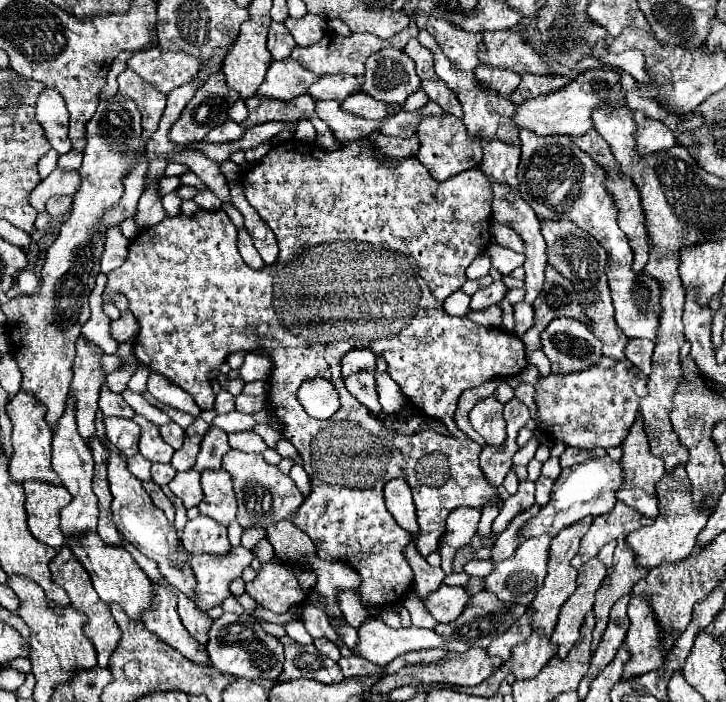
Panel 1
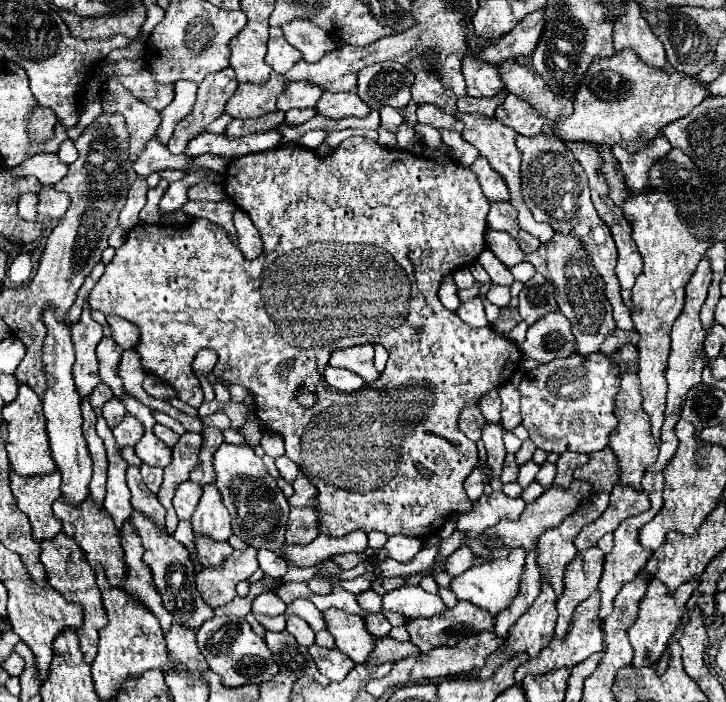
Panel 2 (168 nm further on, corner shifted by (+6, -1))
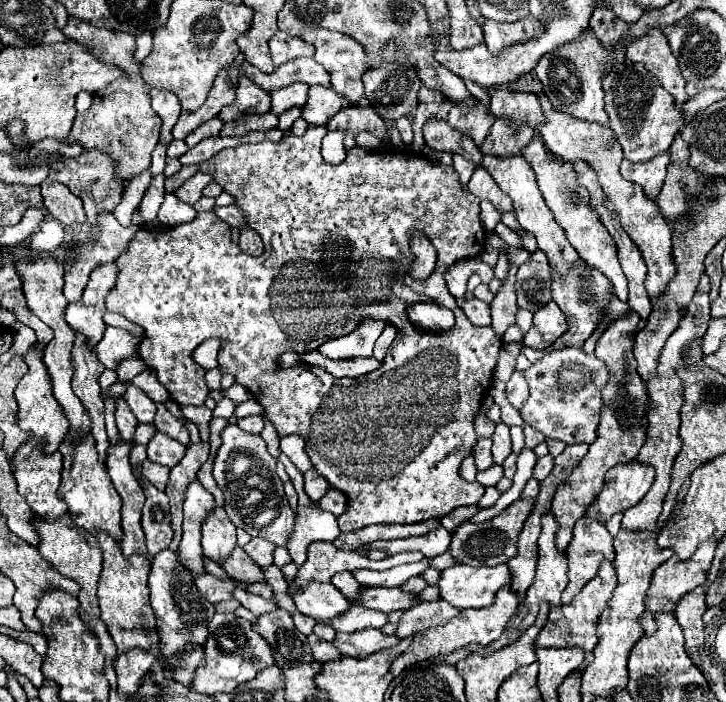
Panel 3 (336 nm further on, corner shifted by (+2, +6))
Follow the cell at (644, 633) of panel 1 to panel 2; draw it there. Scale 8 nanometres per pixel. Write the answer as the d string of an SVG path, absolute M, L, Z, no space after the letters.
M649 580L647 594L641 600L639 616L637 616L635 624L629 628L629 640L635 650L635 656L633 656L635 666L647 666L661 658L661 654L667 648L667 640L677 630L677 624L681 624L685 604L687 604L691 592L697 588L697 584L699 584L699 580L689 580L689 582L681 584L677 590L667 590L665 584L661 584L661 580Z

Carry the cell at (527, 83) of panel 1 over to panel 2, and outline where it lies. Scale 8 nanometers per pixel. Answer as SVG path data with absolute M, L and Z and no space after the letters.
M507 94L505 102L497 108L495 116L499 120L505 120L509 128L513 128L521 136L537 136L541 134L543 118L523 100L519 100L515 94Z

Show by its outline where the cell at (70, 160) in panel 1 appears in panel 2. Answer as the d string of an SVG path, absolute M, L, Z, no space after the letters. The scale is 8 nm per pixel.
M37 154L33 158L27 158L13 170L13 178L23 176L35 176L41 184L53 186L55 182L62 180L67 174L67 164L63 164L55 154Z

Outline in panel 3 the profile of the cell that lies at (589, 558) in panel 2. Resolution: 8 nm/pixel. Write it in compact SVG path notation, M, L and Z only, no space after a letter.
M581 517L573 529L573 539L567 547L567 575L569 583L561 595L561 603L569 605L577 593L585 587L589 579L593 579L603 561L613 561L613 539L609 531L599 521L587 521Z

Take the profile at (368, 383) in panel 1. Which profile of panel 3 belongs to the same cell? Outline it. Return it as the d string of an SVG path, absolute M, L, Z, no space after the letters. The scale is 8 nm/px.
M309 351L309 353L305 353L305 357L297 357L297 353L283 353L281 355L281 365L293 365L293 361L305 361L311 365L319 365L335 377L361 377L361 375L367 375L379 367L379 361L375 357L333 361L325 355L321 355L319 351Z

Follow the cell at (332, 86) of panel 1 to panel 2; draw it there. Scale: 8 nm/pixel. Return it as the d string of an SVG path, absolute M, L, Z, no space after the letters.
M291 82L287 84L285 92L281 92L281 98L277 100L277 110L291 110L291 108L315 108L319 96L321 96L321 88L317 88L317 84L309 84L309 82Z

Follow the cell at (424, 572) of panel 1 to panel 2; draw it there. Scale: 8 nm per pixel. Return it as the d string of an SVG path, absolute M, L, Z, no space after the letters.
M391 536L391 540L385 544L389 550L389 558L397 562L409 562L421 548L421 540L417 538L407 538L407 536Z

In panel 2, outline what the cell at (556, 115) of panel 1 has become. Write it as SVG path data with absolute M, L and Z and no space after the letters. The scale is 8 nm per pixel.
M625 50L611 58L599 58L589 66L581 90L575 96L573 114L561 118L555 132L565 142L591 142L607 148L617 144L627 152L639 152L661 134L665 124L687 116L707 94L705 84L699 84L695 78L675 70L655 70L631 50Z

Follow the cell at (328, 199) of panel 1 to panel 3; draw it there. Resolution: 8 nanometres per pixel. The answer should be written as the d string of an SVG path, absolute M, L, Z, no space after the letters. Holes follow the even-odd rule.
M309 125L303 137L295 137L295 135L285 135L281 141L273 143L273 141L259 141L259 143L249 143L249 145L239 145L235 149L223 149L221 153L217 153L215 157L211 157L209 161L205 161L201 165L201 171L211 171L215 173L215 181L235 197L235 203L243 209L249 225L261 235L265 251L259 257L251 257L245 253L237 253L241 251L237 243L233 243L231 239L231 227L221 221L213 211L207 213L197 213L197 217L189 223L177 225L177 227L165 227L161 231L151 229L147 225L139 227L137 235L129 241L127 249L121 253L121 257L117 257L115 265L117 265L117 283L115 287L107 293L105 303L107 309L113 313L119 313L123 317L127 317L129 321L141 325L145 329L143 333L143 341L139 343L139 357L147 363L147 367L151 367L157 373L159 383L169 391L171 399L179 405L204 405L207 399L209 389L203 381L205 371L193 361L191 353L193 349L209 337L217 337L221 339L221 351L219 351L219 369L223 373L231 373L237 383L245 385L253 397L261 403L261 407L265 409L267 419L275 425L279 435L299 435L301 439L305 439L307 443L307 455L317 463L315 469L329 481L331 487L339 489L341 493L347 495L349 499L349 509L337 519L339 529L341 531L359 531L367 525L375 525L375 523L419 523L425 519L441 519L447 513L451 513L455 507L459 505L475 505L485 487L479 483L467 483L461 475L459 475L459 467L463 463L465 457L469 457L475 449L475 441L477 435L473 431L473 419L481 409L481 401L487 393L487 389L493 383L493 371L499 359L499 351L503 341L495 335L493 327L475 327L469 323L469 319L465 317L465 313L461 311L461 307L457 305L455 297L449 293L443 273L449 265L453 265L455 261L461 259L469 259L469 257L477 257L483 249L485 249L485 229L479 221L479 199L473 197L473 193L469 193L467 187L463 187L463 183L459 181L459 175L453 167L447 167L443 163L433 163L429 157L425 155L417 155L411 153L409 149L377 149L377 151L367 151L363 147L353 147L347 151L347 159L339 165L329 165L323 161L321 157L321 139L325 137L328 130L326 126ZM415 231L421 231L437 249L437 267L435 271L425 279L419 281L415 277L409 275L409 267L413 265L413 251L411 251L411 235ZM415 303L437 303L443 305L447 309L451 309L455 313L455 325L449 331L443 333L429 333L429 331L421 331L417 329L409 317L407 317L407 309ZM367 319L379 319L385 321L387 325L393 325L397 329L397 337L393 341L393 345L389 347L389 355L387 361L381 363L379 369L375 369L373 373L361 377L361 381L353 381L353 379L337 379L333 375L329 375L325 369L319 367L311 367L305 363L297 363L293 367L281 367L279 365L279 357L285 351L297 351L297 353L305 353L311 349L317 349L321 343L325 343L327 339L333 337L341 337L347 335L351 331L357 329L357 325ZM389 393L401 393L401 397L405 397L405 405L425 405L425 409L433 409L433 413L401 413L401 409L397 409L397 397L393 397L393 401L389 401Z

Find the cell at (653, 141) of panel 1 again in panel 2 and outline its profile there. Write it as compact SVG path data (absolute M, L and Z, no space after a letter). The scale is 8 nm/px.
M657 136L653 144L649 144L649 148L643 148L641 152L629 154L625 148L619 148L619 146L615 146L611 152L621 164L627 186L639 194L639 192L645 192L649 186L649 178L647 178L649 168L657 160L661 160L669 150L671 150L669 140L665 140L665 136Z

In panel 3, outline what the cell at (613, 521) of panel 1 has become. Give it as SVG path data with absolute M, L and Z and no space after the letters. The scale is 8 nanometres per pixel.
M631 461L629 465L617 465L609 469L605 479L605 489L597 495L595 503L587 509L585 517L605 523L615 513L623 513L637 505L655 481L653 467L639 465Z

